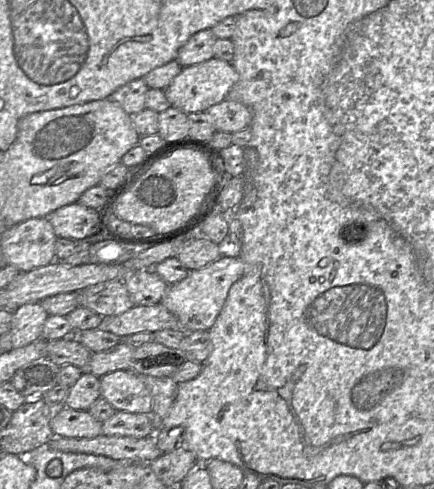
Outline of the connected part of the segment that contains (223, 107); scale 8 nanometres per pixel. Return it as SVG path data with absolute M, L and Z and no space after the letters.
M224 99L203 112L211 117L216 130L229 133L249 127L252 121L251 110L243 103L231 99Z

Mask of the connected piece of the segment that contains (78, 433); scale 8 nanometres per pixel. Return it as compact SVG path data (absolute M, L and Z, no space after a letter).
M63 405L53 416L51 429L55 437L92 439L102 435L102 422L88 410L74 410Z

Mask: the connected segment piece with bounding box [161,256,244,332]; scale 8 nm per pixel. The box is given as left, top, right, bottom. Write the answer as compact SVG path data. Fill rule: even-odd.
M220 256L201 269L191 270L182 281L169 285L161 303L178 318L185 332L208 331L220 314L231 286L243 273L244 263L240 257Z

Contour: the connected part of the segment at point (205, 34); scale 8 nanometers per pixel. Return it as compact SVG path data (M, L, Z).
M211 29L196 32L179 48L176 60L184 67L214 57L213 45L216 39Z

